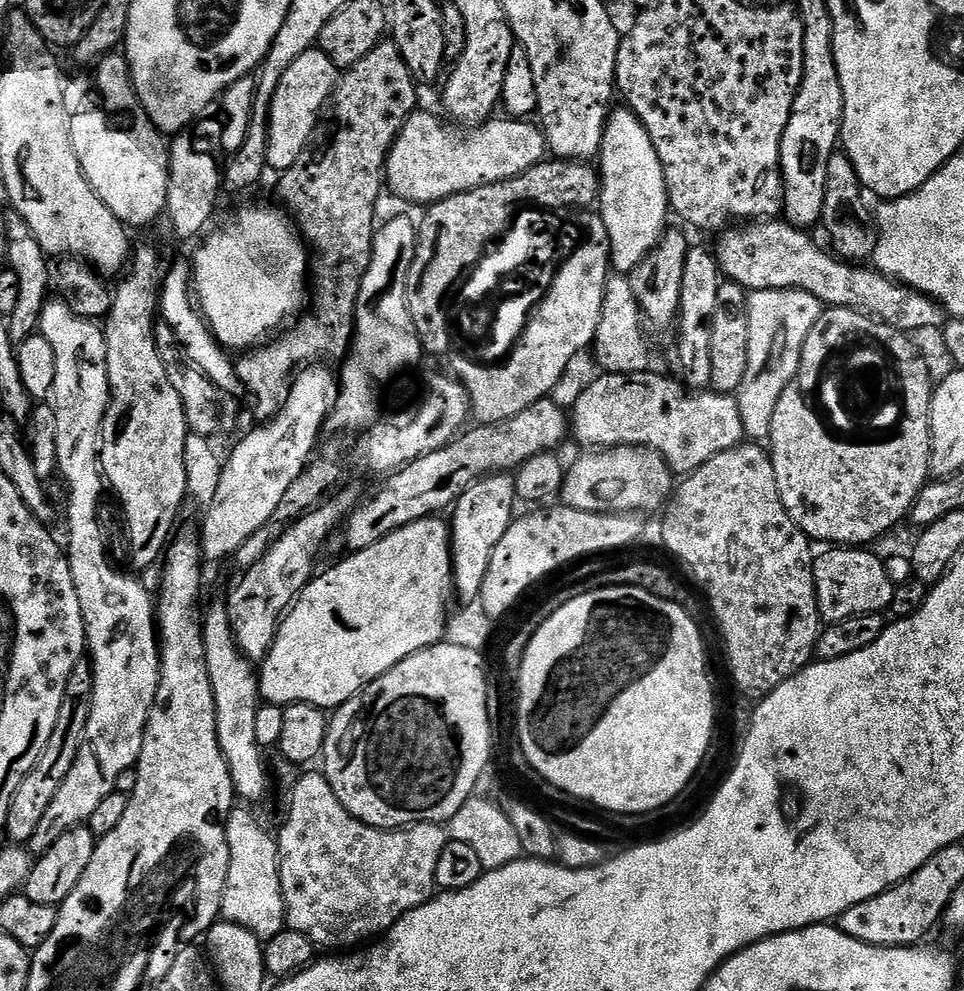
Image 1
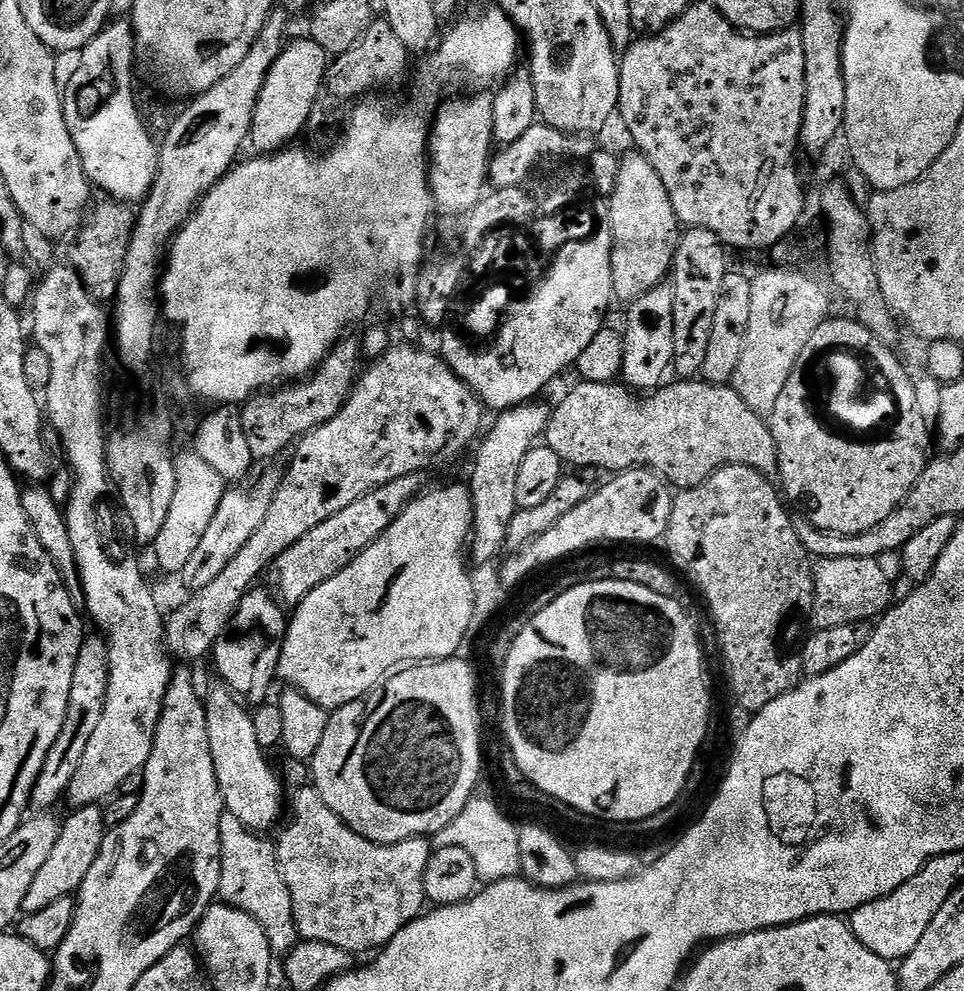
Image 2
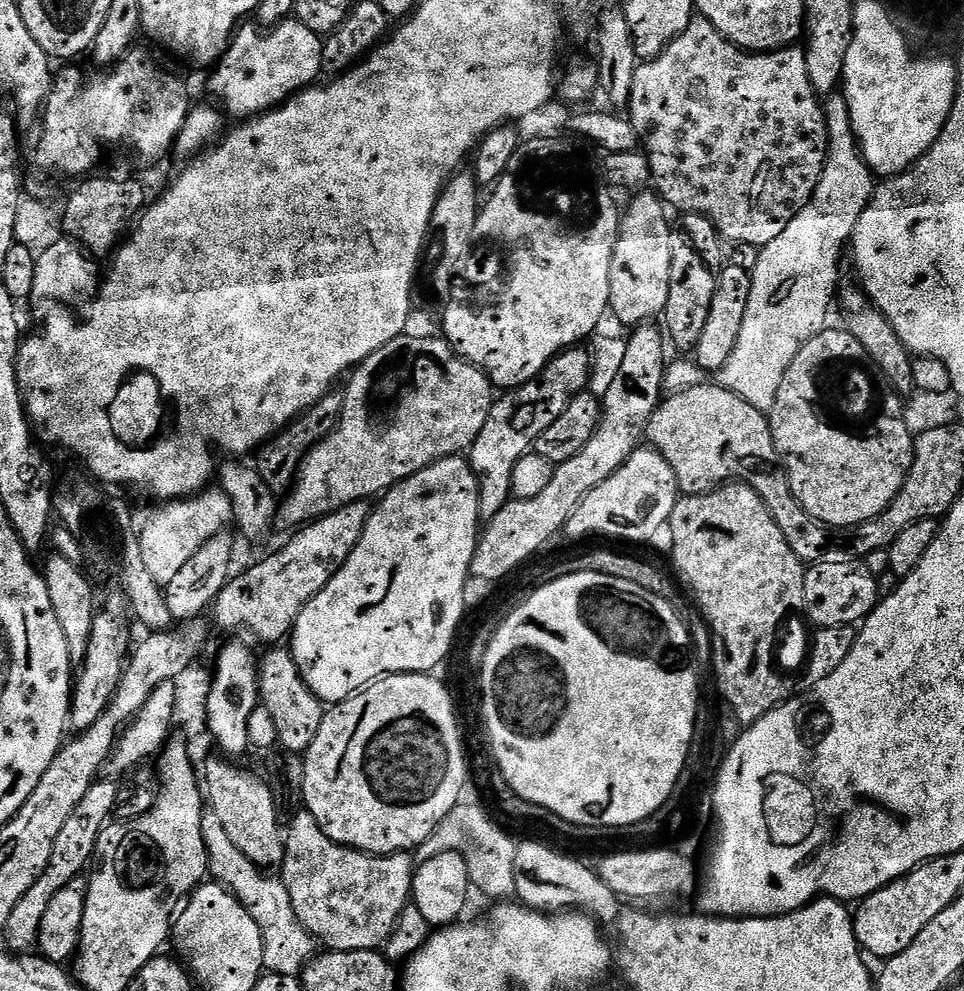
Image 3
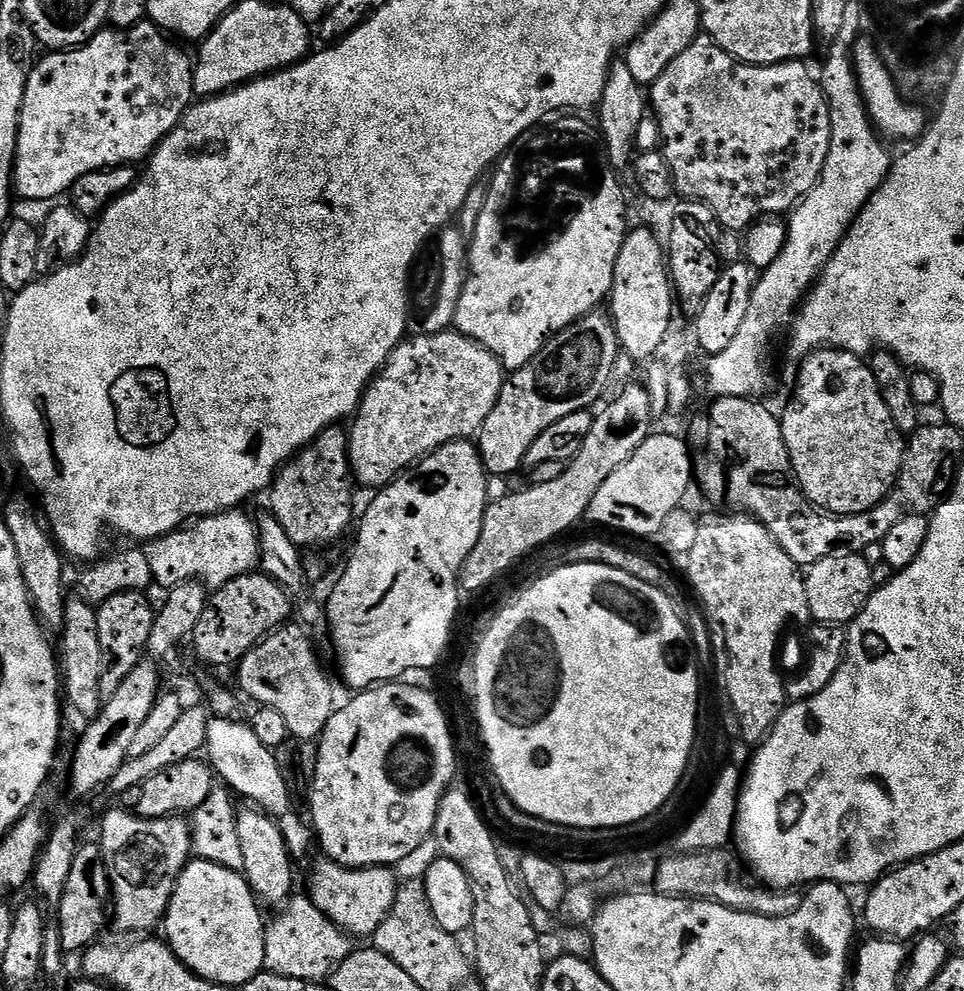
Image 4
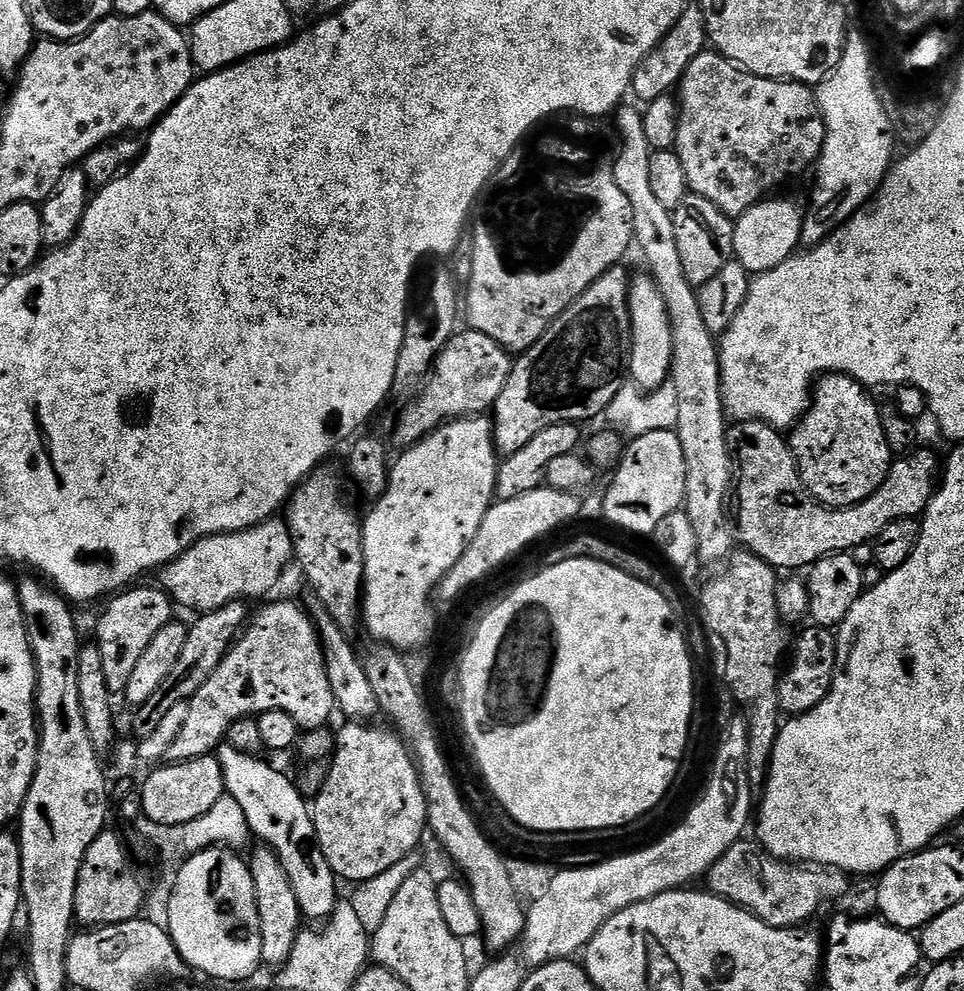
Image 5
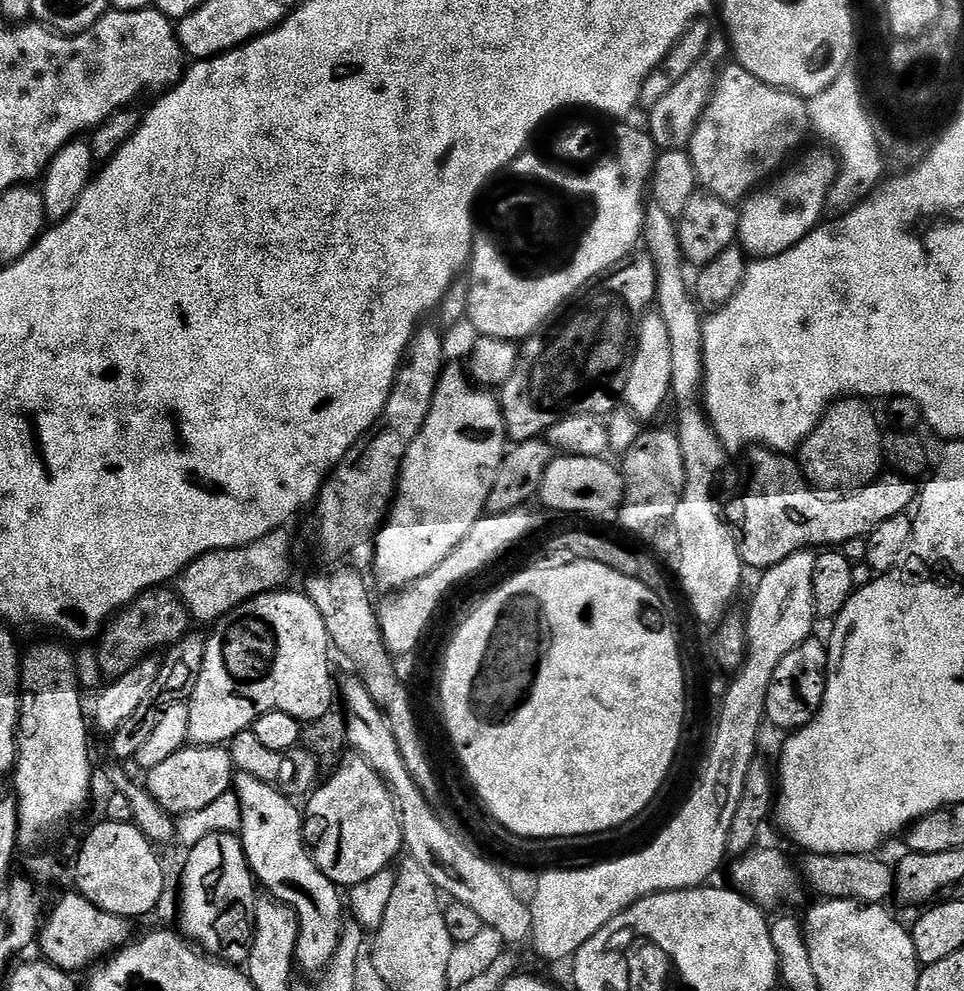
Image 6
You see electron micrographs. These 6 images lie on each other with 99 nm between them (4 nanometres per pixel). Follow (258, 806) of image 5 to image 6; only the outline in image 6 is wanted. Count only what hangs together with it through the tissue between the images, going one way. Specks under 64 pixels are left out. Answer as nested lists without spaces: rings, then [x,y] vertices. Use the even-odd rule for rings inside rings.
[[[239,774],[235,777],[234,791],[241,804],[241,828],[238,835],[248,859],[248,867],[252,869],[252,875],[258,881],[259,887],[263,891],[265,888],[268,891],[265,893],[271,899],[279,900],[287,908],[295,910],[296,920],[300,924],[300,937],[296,943],[297,965],[308,972],[323,973],[338,950],[342,925],[346,920],[341,889],[332,884],[330,878],[326,878],[326,874],[322,874],[322,870],[317,866],[304,839],[304,818],[301,809],[296,809],[292,805],[295,803],[289,797],[266,782],[258,782],[258,778],[250,778],[250,774]]]

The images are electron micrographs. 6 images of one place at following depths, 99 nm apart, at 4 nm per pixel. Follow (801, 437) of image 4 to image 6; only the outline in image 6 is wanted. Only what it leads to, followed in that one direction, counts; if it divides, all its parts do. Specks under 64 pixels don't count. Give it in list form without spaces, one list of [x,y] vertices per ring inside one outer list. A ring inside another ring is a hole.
[[[845,398],[837,400],[825,412],[816,429],[808,435],[807,440],[798,449],[798,463],[805,480],[820,490],[832,490],[847,494],[855,489],[871,484],[882,472],[882,428],[876,425],[876,416],[867,408],[860,398]]]

